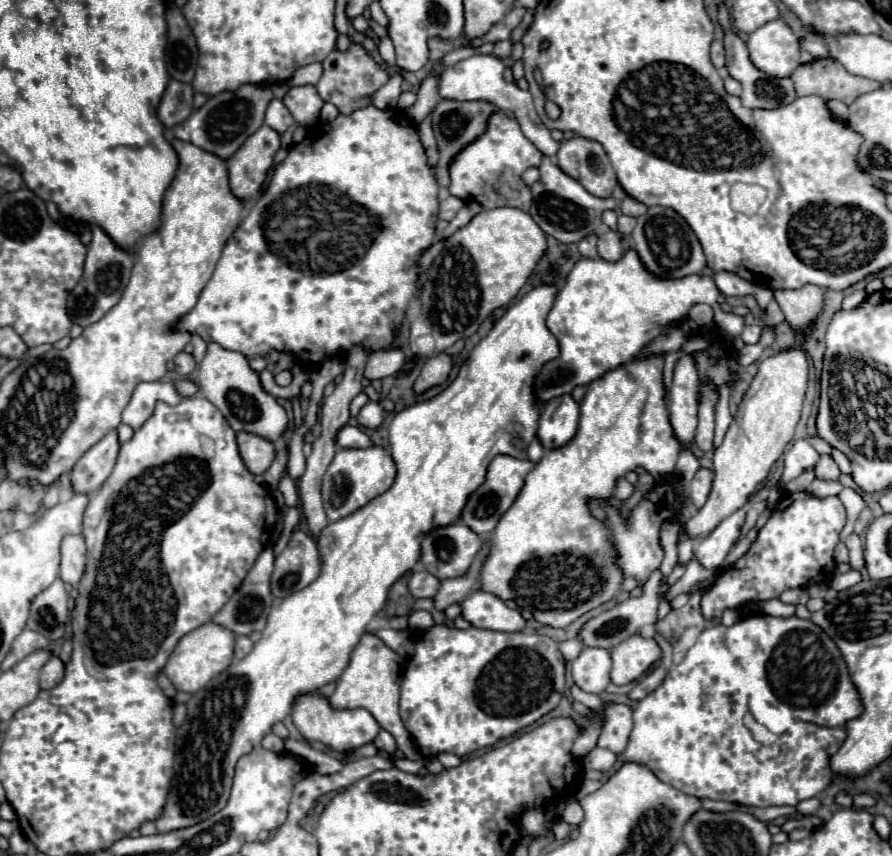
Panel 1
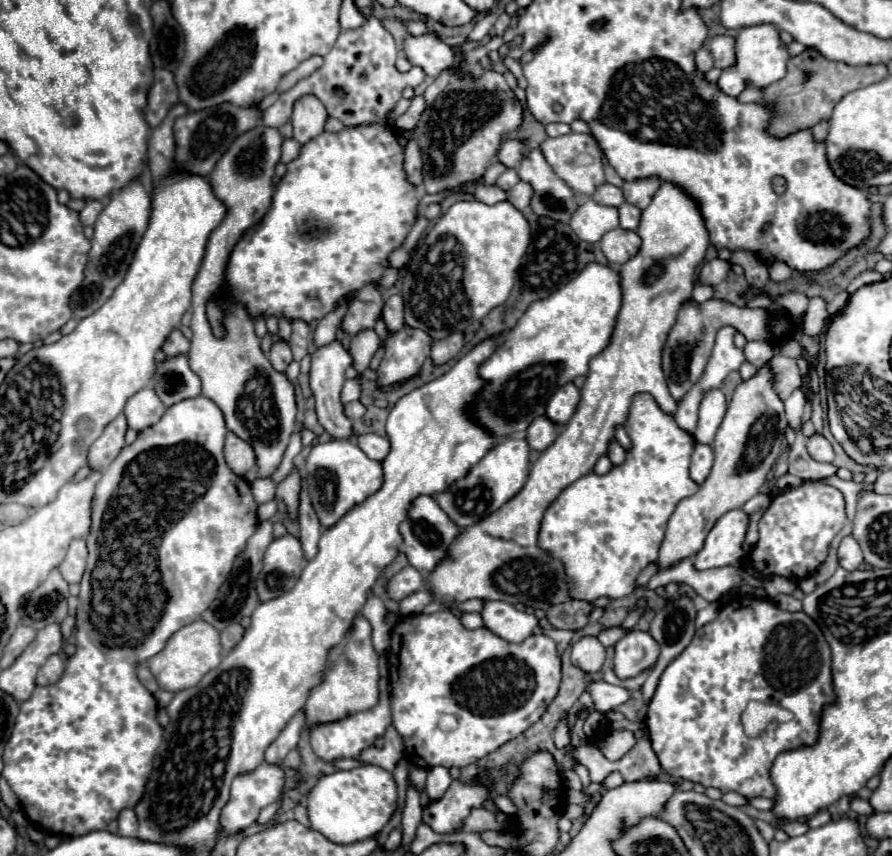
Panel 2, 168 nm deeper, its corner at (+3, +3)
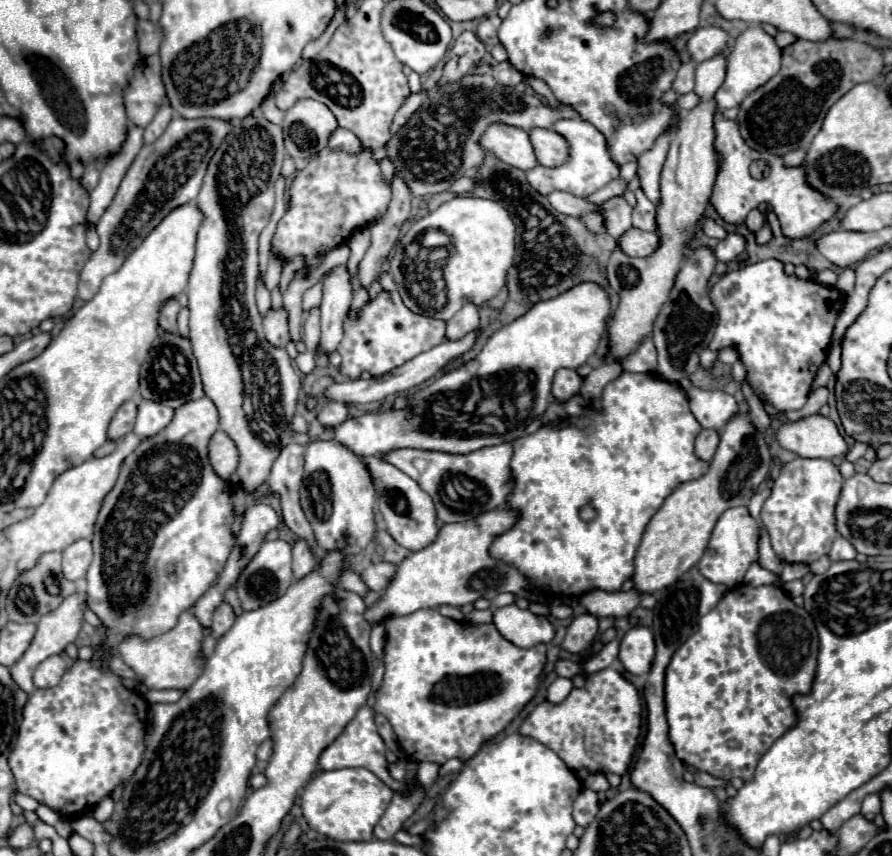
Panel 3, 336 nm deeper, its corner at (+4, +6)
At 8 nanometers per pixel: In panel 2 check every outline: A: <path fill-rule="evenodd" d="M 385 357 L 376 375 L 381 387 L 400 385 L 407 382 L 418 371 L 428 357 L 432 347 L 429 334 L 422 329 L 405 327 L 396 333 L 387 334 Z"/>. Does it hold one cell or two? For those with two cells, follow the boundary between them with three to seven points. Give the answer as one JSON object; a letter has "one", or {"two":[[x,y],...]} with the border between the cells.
{"A":"one"}

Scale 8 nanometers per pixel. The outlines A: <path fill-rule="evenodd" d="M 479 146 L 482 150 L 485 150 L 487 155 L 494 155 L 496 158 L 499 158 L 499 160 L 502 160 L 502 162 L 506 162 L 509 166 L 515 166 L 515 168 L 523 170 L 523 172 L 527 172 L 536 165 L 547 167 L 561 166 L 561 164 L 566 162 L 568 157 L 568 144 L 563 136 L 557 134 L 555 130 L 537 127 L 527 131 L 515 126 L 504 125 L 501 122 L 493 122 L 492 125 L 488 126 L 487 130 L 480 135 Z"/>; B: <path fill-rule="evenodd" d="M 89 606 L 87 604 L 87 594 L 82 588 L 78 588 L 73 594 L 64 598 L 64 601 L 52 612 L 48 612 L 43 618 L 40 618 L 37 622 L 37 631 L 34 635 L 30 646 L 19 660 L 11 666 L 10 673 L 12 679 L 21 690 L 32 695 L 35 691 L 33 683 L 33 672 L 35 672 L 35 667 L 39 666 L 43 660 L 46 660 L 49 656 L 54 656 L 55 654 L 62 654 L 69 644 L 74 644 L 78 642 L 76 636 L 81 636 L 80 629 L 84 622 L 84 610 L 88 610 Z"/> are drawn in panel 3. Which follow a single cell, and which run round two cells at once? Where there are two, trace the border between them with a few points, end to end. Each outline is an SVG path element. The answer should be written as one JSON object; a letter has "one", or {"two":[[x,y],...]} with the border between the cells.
{"A":{"two":[[528,131],[529,142],[538,164]]},"B":"one"}

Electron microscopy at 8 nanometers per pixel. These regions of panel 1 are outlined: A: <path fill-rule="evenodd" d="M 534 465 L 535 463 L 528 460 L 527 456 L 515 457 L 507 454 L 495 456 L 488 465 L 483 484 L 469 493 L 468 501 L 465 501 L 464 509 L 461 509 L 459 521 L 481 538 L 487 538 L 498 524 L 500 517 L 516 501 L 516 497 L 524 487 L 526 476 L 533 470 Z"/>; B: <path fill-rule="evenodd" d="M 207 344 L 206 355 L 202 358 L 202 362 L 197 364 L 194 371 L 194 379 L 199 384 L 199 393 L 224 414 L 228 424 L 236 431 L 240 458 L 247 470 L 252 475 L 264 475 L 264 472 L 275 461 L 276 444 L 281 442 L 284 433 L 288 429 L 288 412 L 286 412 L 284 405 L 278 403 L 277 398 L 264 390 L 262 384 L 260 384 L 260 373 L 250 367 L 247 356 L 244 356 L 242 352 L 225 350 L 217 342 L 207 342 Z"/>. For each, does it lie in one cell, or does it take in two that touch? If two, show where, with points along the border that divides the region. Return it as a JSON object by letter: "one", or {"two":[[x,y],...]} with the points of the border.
{"A":"one","B":{"two":[[236,432],[242,430],[254,433],[275,444]]}}

